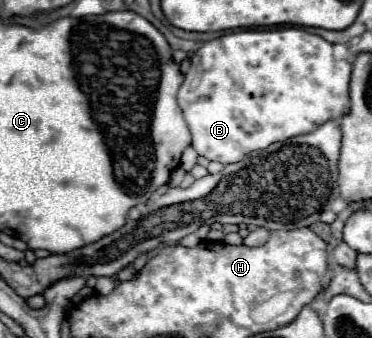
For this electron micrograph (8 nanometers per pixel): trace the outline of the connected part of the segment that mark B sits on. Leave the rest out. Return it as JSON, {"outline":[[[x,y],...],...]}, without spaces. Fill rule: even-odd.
{"outline":[[[298,27],[234,31],[206,41],[196,51],[196,57],[192,55],[190,69],[184,75],[184,83],[178,91],[180,109],[192,133],[192,147],[198,155],[226,165],[236,163],[248,153],[264,149],[270,143],[310,133],[330,119],[340,119],[350,107],[350,71],[352,65],[348,61],[334,61],[332,43]]]}

